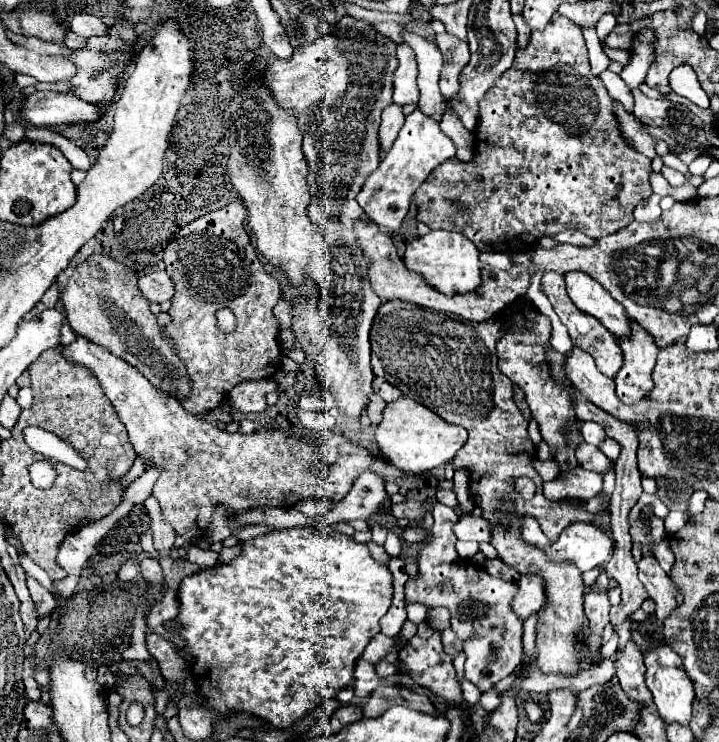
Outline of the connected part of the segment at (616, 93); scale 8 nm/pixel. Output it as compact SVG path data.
M606 69L601 73L600 79L603 81L611 97L613 97L614 100L621 101L625 109L627 109L627 111L631 111L632 113L634 98L621 77L609 69Z

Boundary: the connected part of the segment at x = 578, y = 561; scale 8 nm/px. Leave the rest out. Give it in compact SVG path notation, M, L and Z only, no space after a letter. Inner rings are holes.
M523 515L521 517L521 529L519 531L521 531L521 537L525 539L525 543L541 549L551 563L571 563L579 571L589 571L589 569L595 569L597 565L603 565L605 561L609 561L611 551L613 551L613 539L603 529L599 529L595 525L589 525L589 523L581 523L581 521L579 523L571 523L561 533L561 537L557 541L553 541L553 543L545 537L545 533L541 531L539 521L535 517Z

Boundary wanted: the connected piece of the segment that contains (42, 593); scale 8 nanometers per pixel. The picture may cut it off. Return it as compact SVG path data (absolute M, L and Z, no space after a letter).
M27 575L27 587L29 587L29 593L31 593L31 599L35 601L37 605L37 617L49 613L53 607L55 607L55 599L53 595L49 593L49 589L45 589L37 579L33 579L31 575Z

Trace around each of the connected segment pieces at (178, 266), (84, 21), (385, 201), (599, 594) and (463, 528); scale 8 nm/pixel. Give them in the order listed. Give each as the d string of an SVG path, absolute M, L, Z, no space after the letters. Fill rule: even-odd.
M241 201L229 203L223 209L207 213L185 225L163 251L165 269L175 281L173 307L169 309L173 321L165 327L165 335L175 341L175 349L179 349L177 353L193 381L191 395L183 401L183 407L195 415L207 413L223 403L233 385L249 379L273 377L281 365L281 347L277 343L279 319L273 315L273 307L281 299L279 281L261 263L259 253L251 245L251 237L243 227L243 219L247 219L245 205ZM221 307L229 307L237 317L237 329L231 335L223 335L215 325L215 313Z
M75 13L71 19L69 19L69 27L81 35L81 37L91 37L91 35L97 35L97 33L105 33L107 31L107 25L91 15L91 13Z
M419 107L405 117L405 125L399 131L391 151L381 159L379 167L373 175L369 175L365 187L357 195L357 203L365 209L365 213L379 225L389 227L389 231L397 231L409 211L413 193L421 187L421 183L429 177L429 173L441 165L443 161L455 157L455 145L451 139L439 129L439 121L425 115Z
M589 591L585 595L585 615L589 619L589 629L597 635L603 635L605 625L609 623L609 601L605 591Z
M463 515L457 521L455 533L463 541L489 541L491 539L491 525L487 521L481 521L477 515Z

